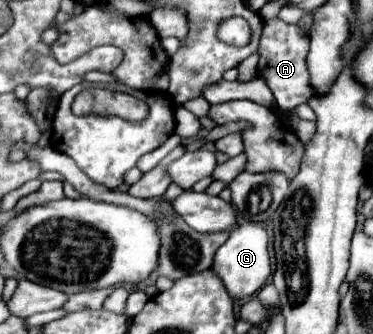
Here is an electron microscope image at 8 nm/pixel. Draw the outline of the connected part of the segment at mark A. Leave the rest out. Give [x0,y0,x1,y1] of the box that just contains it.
[258,19,312,113]

